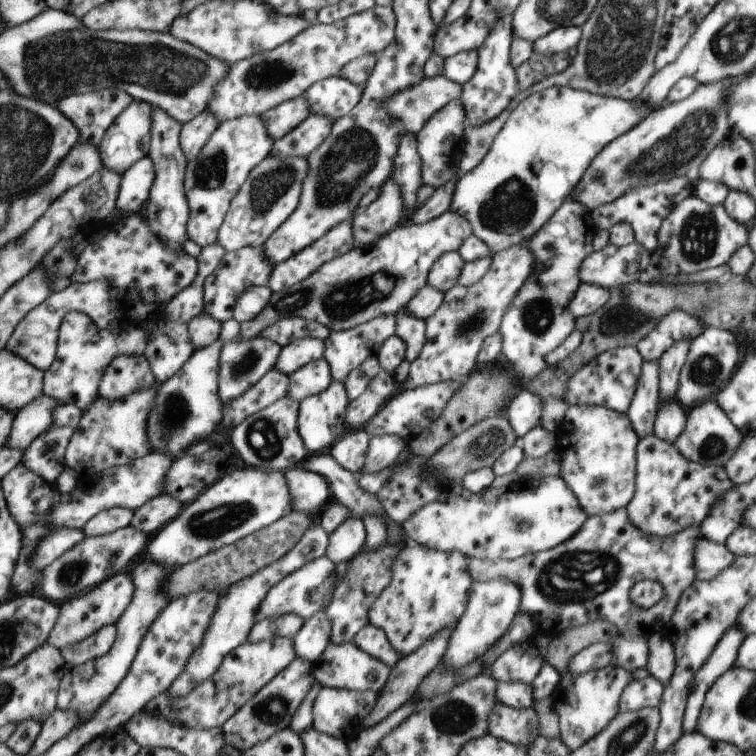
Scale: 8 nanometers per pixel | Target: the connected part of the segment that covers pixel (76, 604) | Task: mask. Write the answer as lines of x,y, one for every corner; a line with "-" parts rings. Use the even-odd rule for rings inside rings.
118,573
80,596
57,604
60,608
60,618
54,626
54,630
49,634
49,643
58,650
62,650
64,647
71,647
82,642
85,638
98,632
103,626
115,625
122,613
128,608
134,590
130,574

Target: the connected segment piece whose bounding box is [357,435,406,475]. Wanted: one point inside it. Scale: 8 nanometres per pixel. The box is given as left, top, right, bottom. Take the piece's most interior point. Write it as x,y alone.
383,450

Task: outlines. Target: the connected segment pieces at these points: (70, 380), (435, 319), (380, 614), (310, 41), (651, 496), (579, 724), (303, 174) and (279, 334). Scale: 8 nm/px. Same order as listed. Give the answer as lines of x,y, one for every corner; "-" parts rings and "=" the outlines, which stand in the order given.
70,311
66,314
65,320
61,324
56,360
53,362
52,368
45,370
43,392
55,398
60,404
74,403
84,412
100,397
98,390
100,379
102,378
104,369
116,355
144,355
148,342
148,328
144,323
137,326
128,324
126,327
116,329
102,329
88,315
78,311
=
526,241
511,246
508,249
493,253
491,263
486,274
472,286
453,286
445,292
445,296
438,310
432,313
426,321
426,342
416,360
410,365
409,374
402,382
401,390
415,389
440,381
463,381
477,367
477,356
482,348
482,343
489,336
499,332
502,317
515,299
518,291
526,279
534,272
535,256
531,253
=
408,538
405,547
393,558
391,579
372,601
368,624
381,628
388,642
405,657
441,630
450,629
465,613
472,585
466,557
460,551
437,551
=
375,5
370,10
330,24
318,22
275,49
255,54
231,65
229,73
223,77
222,82
217,83
215,95
209,102
207,111
210,111
220,124
230,119
261,115
281,102
300,97
315,82
338,75
347,62
372,53
378,56
391,42
394,42
396,23
397,18
390,5
=
649,434
639,439
634,498
626,506
626,512
630,514
630,522
634,522
634,526
638,526
638,530
642,530
644,534
667,537
688,527
699,527
701,522
711,515
711,509
715,504
734,486
736,485
730,480
724,467
702,466
688,460
674,445
664,442
654,434
=
612,665
585,673
568,672
561,676
559,685
552,694
552,704
559,716
559,739
570,752
580,748
606,728
619,713
622,691
633,680
631,672
=
268,155
255,166
229,204
228,212
219,228
217,241
226,252
245,246
262,247
268,237
296,210
309,171
306,157
275,157
=
291,316
281,318
278,322
267,326
258,337
264,337
281,347
299,338
314,338
325,341
330,334
328,327
318,321
308,321
305,318

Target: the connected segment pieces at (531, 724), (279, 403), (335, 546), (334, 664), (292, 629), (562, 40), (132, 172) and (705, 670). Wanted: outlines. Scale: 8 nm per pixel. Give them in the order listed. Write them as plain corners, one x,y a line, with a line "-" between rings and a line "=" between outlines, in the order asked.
497,702
489,716
488,734
517,745
529,745
539,734
536,711
515,709
=
290,397
278,399
274,404
247,416
232,428
232,444
246,464
266,472
285,472
304,461
309,452
297,431
299,402
=
348,517
331,535
325,555
342,567
365,545
367,532
361,517
=
354,642
339,645
330,643
321,654
319,660
313,665
314,678
322,687
350,689
353,691
373,690
377,694
389,681
391,673
391,666
386,666
381,660
366,654
=
285,614
256,623
249,632
247,640
257,643
270,640
274,637
293,639
302,628
303,619
295,614
=
559,26
533,42
533,49
541,55
565,53
577,46
582,35
579,26
=
148,154
134,161
121,174
117,208
122,212
143,213
154,179
154,165
=
737,620
735,621
735,624
729,626
729,629
720,637
718,644
715,646
714,652
710,653
708,660
704,661
704,664
693,676
690,692
688,693
685,704
685,711
682,721
682,734
693,733
697,730
699,716
701,714
708,689
714,684
715,680
718,680
719,676
722,676
722,674
724,674
727,670
730,670
736,664
735,660
738,649
740,648
742,641
745,639
745,634
739,629
736,622

